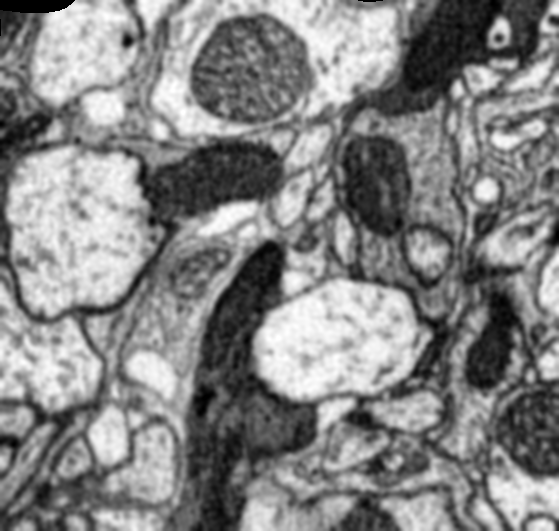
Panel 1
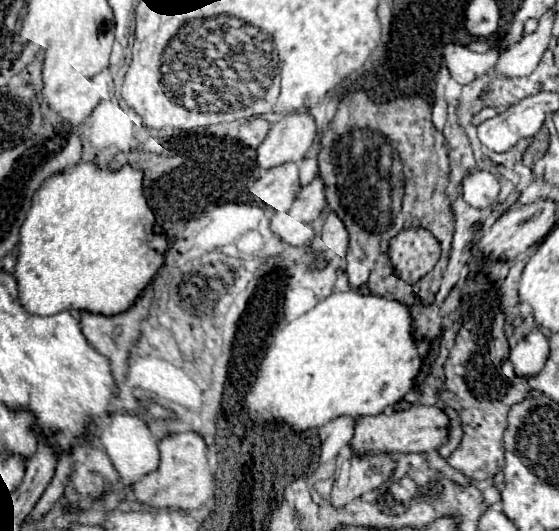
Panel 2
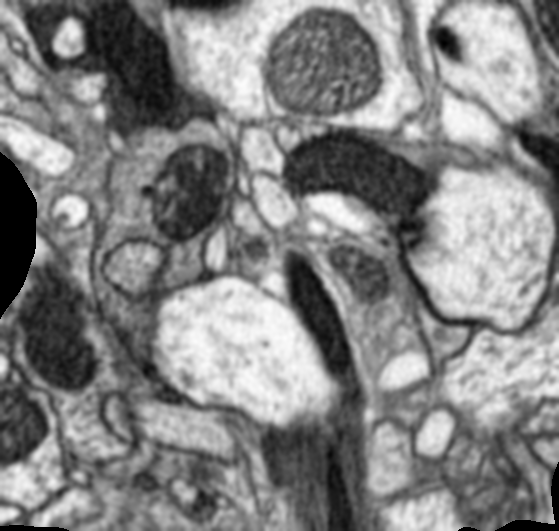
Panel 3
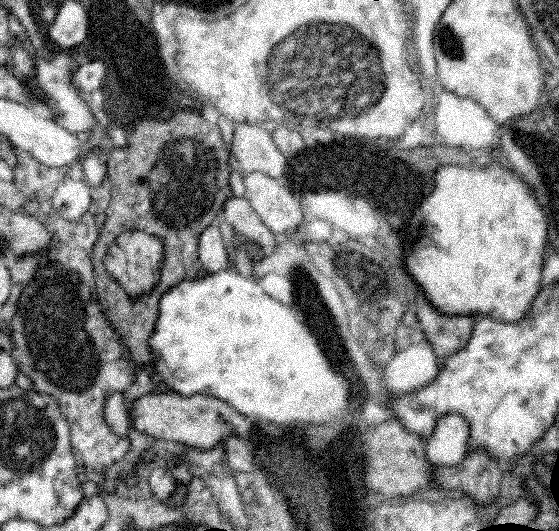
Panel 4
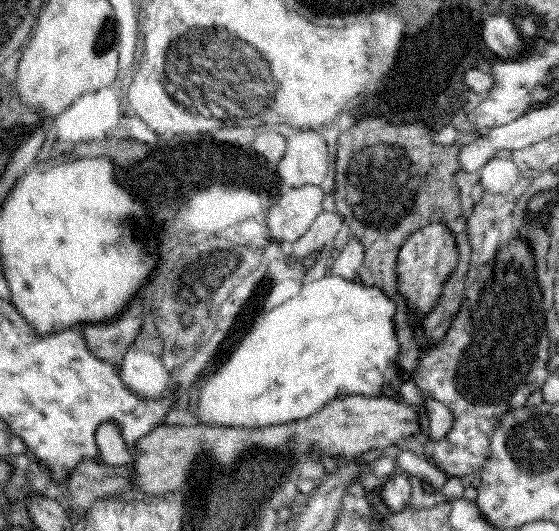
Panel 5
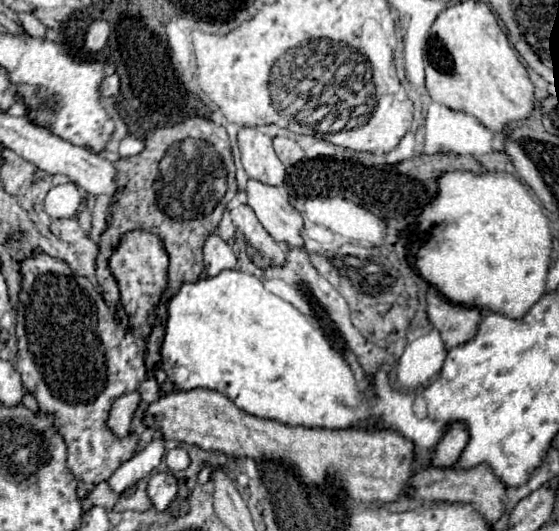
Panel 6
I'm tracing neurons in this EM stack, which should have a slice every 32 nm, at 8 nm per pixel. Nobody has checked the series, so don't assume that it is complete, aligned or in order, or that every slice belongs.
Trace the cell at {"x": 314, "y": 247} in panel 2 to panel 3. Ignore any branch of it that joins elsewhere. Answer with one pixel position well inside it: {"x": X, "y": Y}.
{"x": 242, "y": 212}

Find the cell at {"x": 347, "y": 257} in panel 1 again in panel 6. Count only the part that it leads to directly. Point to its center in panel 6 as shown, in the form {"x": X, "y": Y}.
{"x": 217, "y": 255}

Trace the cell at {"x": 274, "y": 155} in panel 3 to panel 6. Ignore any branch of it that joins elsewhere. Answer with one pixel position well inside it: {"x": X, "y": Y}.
{"x": 257, "y": 155}

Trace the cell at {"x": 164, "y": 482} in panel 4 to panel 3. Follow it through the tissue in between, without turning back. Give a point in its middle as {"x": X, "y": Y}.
{"x": 185, "y": 493}

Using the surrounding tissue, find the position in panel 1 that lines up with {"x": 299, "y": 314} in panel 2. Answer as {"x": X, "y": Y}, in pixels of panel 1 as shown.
{"x": 289, "y": 295}

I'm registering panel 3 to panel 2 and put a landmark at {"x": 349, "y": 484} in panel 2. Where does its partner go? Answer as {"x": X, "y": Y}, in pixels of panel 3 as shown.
{"x": 237, "y": 489}

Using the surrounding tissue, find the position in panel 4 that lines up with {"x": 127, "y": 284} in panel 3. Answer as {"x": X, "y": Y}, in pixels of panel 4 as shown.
{"x": 126, "y": 276}

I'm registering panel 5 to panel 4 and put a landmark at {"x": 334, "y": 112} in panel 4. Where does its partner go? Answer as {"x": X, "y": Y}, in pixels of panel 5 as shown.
{"x": 215, "y": 111}

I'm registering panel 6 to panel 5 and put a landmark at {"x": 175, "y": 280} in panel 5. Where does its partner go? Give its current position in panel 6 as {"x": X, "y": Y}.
{"x": 391, "y": 277}

